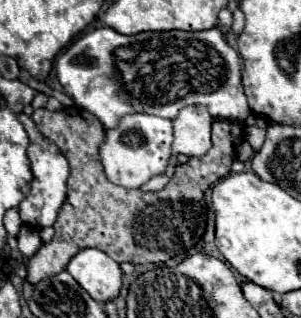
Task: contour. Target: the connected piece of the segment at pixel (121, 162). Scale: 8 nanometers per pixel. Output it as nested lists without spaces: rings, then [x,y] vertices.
[[[129,113],[123,119],[119,119],[117,127],[105,131],[105,141],[99,147],[99,161],[111,183],[139,189],[153,175],[165,173],[165,167],[171,157],[171,143],[173,143],[171,119],[145,113]]]

